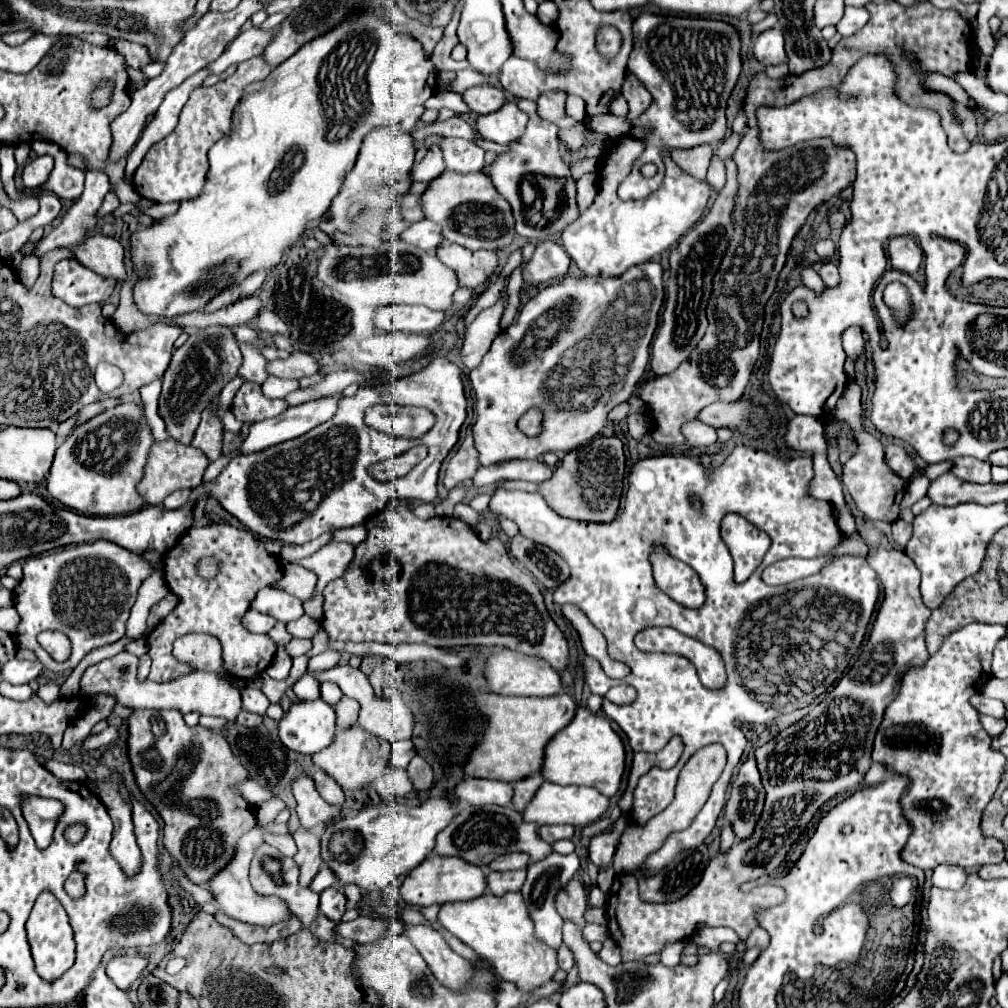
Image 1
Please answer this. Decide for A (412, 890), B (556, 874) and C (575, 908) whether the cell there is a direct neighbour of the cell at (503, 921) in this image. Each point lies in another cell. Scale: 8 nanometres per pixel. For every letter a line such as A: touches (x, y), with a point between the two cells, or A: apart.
A: touches (464, 901)
B: touches (534, 925)
C: apart

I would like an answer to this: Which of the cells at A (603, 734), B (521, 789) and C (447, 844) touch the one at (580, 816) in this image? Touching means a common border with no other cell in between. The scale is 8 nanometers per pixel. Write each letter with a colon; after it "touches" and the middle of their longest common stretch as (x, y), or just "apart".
A: touches (579, 785)
B: touches (533, 796)
C: touches (529, 821)

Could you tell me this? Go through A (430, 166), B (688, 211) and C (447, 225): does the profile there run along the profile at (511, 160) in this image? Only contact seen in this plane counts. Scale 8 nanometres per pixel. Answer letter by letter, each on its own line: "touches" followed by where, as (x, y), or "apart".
A: apart
B: touches (570, 224)
C: touches (505, 199)

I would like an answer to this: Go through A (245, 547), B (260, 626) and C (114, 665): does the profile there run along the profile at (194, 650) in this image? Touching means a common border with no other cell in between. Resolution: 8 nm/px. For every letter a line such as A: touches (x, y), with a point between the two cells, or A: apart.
A: touches (199, 633)
B: apart
C: touches (210, 671)

